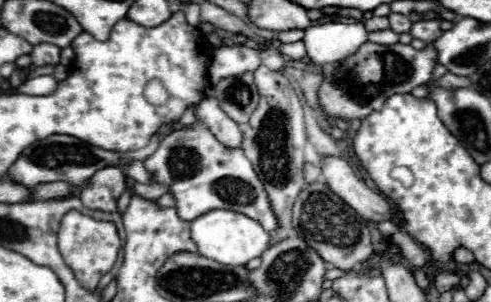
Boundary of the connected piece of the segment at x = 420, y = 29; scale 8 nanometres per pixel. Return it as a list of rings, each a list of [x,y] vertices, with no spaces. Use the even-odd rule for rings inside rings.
[[[423,19],[423,21],[413,23],[413,27],[411,27],[409,33],[411,33],[413,37],[417,37],[417,39],[423,39],[423,41],[427,41],[427,43],[433,43],[443,31],[441,31],[437,19]]]

